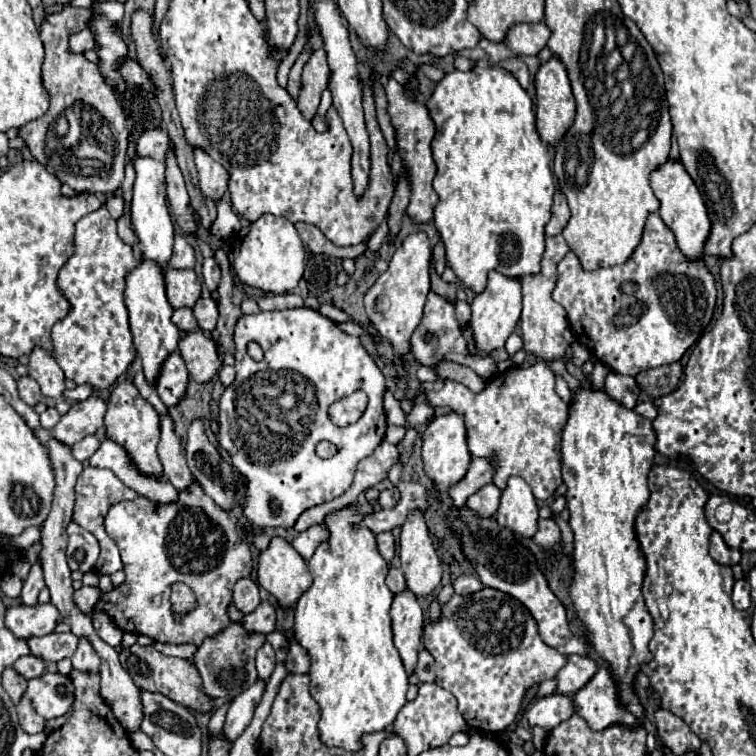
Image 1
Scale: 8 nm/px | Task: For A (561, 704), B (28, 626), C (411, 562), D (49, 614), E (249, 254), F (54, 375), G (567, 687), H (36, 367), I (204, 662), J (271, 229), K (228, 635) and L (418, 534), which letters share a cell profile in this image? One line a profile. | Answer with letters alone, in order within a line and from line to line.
A
B D
C L
E J
F H
G
I K

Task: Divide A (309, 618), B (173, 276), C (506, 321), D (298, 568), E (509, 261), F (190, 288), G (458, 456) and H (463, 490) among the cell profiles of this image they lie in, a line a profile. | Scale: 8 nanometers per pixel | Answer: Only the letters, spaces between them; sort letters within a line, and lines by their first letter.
A
B F
C
D
E
G
H

